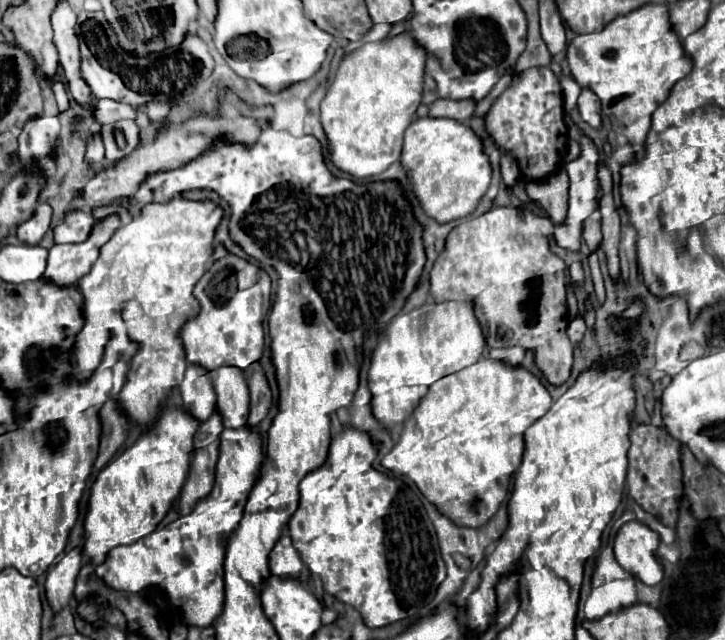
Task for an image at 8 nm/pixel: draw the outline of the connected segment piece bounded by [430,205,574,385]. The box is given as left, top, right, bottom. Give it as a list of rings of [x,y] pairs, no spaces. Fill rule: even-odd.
[[[492,207],[480,217],[472,217],[456,225],[446,237],[446,247],[430,271],[430,293],[434,301],[474,301],[476,317],[484,327],[486,341],[492,347],[522,345],[524,349],[536,351],[536,365],[554,385],[562,385],[572,371],[572,343],[566,335],[568,307],[566,307],[566,263],[550,251],[550,235],[554,223],[550,217],[536,213],[534,209],[522,207]]]

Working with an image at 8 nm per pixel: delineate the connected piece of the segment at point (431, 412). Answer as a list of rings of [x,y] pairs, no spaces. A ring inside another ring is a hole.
[[[480,359],[430,385],[382,465],[408,475],[424,497],[456,525],[482,527],[508,495],[510,477],[522,461],[524,431],[550,405],[552,397],[544,383],[524,367]]]

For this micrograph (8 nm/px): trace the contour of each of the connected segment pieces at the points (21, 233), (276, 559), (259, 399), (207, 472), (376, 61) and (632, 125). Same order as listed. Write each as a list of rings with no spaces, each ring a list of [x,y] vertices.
[[[38,203],[34,207],[34,213],[30,219],[26,219],[24,223],[20,223],[14,231],[14,235],[18,237],[20,243],[24,245],[36,245],[44,233],[50,229],[50,217],[52,217],[52,209],[48,203]]]
[[[284,533],[274,549],[270,551],[270,571],[278,577],[298,577],[302,569],[302,561],[298,551],[292,547],[292,539],[288,533]]]
[[[262,369],[254,371],[250,377],[250,417],[248,425],[256,427],[266,415],[272,405],[272,391],[268,385],[268,379]]]
[[[218,441],[210,443],[204,449],[196,449],[192,457],[192,467],[190,467],[190,477],[186,485],[182,487],[182,495],[178,499],[178,513],[188,515],[194,505],[204,499],[212,485],[214,485],[214,469],[218,461]]]
[[[410,31],[394,35],[390,39],[364,43],[352,53],[344,55],[336,71],[334,83],[330,85],[320,111],[322,127],[330,139],[332,161],[338,169],[350,173],[352,177],[376,177],[386,171],[402,155],[404,131],[412,123],[418,105],[422,103],[422,87],[426,73],[426,49],[416,43]]]
[[[646,3],[628,15],[618,15],[614,21],[606,25],[604,31],[588,33],[588,35],[576,35],[572,43],[568,45],[568,65],[572,71],[572,77],[580,87],[592,89],[600,101],[602,101],[602,113],[610,117],[612,129],[616,133],[622,133],[630,145],[644,147],[646,135],[650,131],[650,117],[654,109],[666,101],[670,89],[676,81],[686,77],[692,71],[692,59],[686,55],[680,37],[672,29],[668,5],[666,3]]]

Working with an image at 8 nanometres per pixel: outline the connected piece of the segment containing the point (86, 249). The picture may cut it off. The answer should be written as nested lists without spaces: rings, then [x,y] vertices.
[[[116,213],[96,221],[90,235],[82,243],[66,243],[54,245],[48,251],[48,267],[44,277],[54,285],[72,285],[82,279],[92,263],[98,259],[100,247],[112,237],[112,233],[120,227],[120,217]]]

